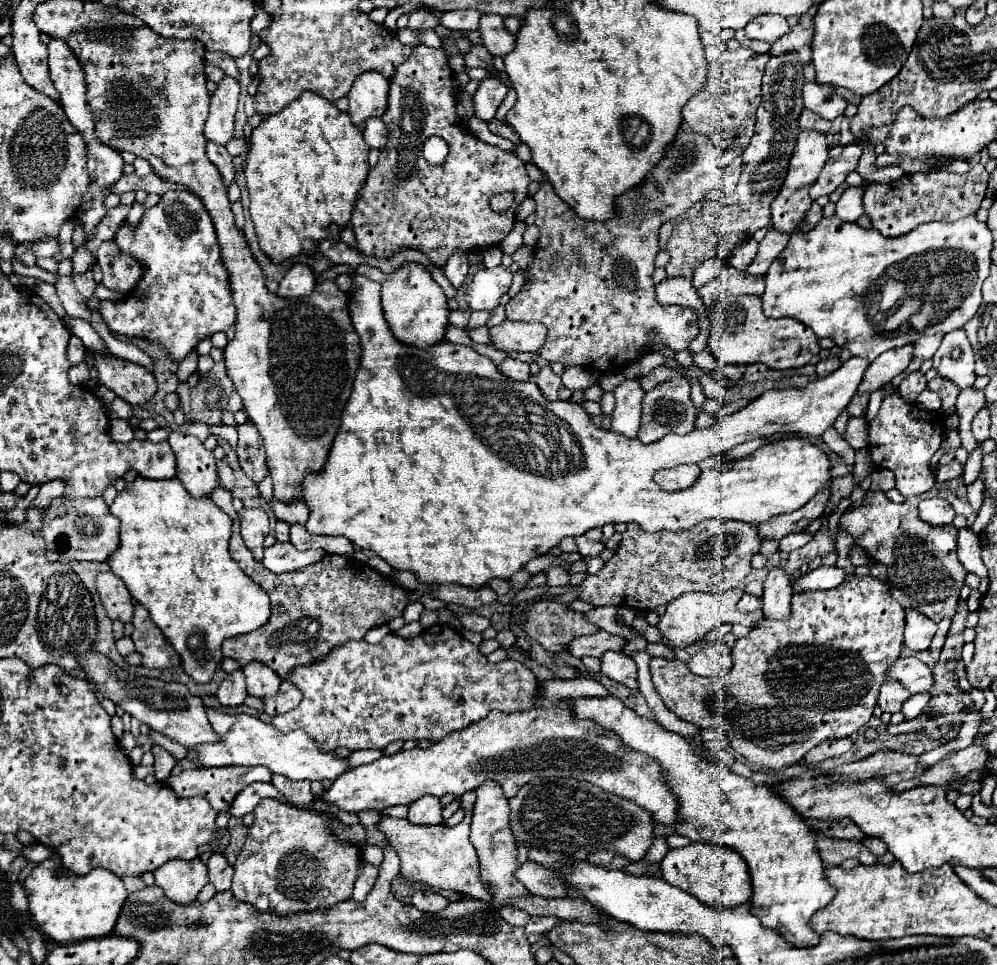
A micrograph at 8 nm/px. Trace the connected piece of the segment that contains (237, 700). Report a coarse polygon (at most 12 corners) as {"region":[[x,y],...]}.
{"region":[[237,670],[221,682],[221,706],[241,706],[247,698],[245,676]]}

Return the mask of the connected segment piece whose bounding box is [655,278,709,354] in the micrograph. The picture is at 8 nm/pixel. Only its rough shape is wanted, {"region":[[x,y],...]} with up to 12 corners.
{"region":[[689,278],[655,286],[661,305],[679,304],[699,314],[699,334],[689,352],[705,350],[709,338],[707,308]]}

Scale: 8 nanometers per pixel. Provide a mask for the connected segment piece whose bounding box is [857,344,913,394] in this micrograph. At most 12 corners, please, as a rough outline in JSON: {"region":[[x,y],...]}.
{"region":[[913,344],[887,350],[869,364],[859,394],[875,392],[905,372]]}

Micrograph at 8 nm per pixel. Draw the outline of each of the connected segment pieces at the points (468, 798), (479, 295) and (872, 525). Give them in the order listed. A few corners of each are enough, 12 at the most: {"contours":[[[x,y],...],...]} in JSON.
{"contours":[[[475,792],[461,824],[415,826],[383,816],[401,874],[491,902],[469,842]],[[479,266],[467,284],[471,310],[493,310],[511,288],[511,270]],[[867,492],[841,516],[911,608],[955,616],[957,528]]]}

